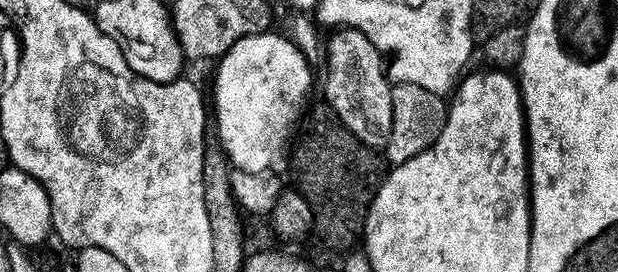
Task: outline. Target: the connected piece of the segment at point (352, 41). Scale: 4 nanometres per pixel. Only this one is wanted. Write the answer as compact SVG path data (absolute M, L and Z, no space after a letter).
M340 28L333 34L336 35L326 42L328 83L325 84L324 90L328 93L327 105L331 106L333 112L342 119L346 128L350 128L354 136L358 136L358 140L362 140L367 146L373 148L387 147L394 128L394 104L392 103L393 83L388 81L385 55L381 54L379 48L361 30Z

